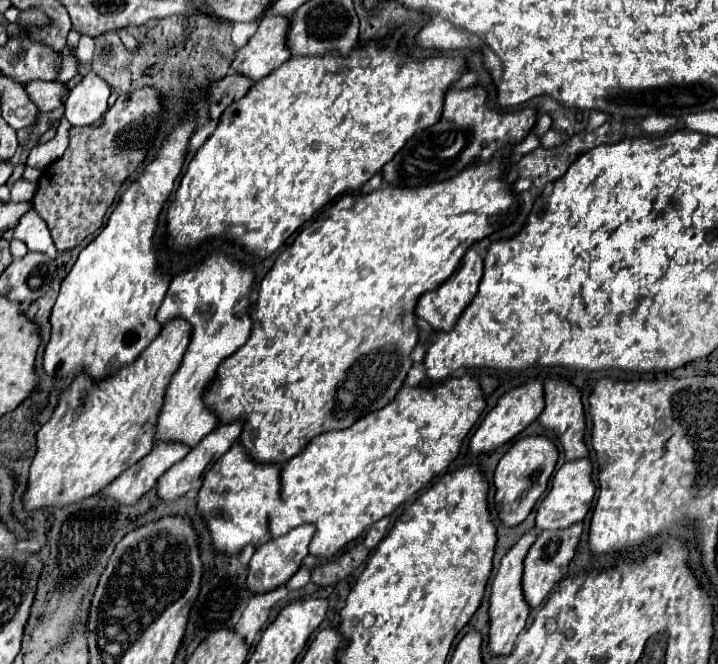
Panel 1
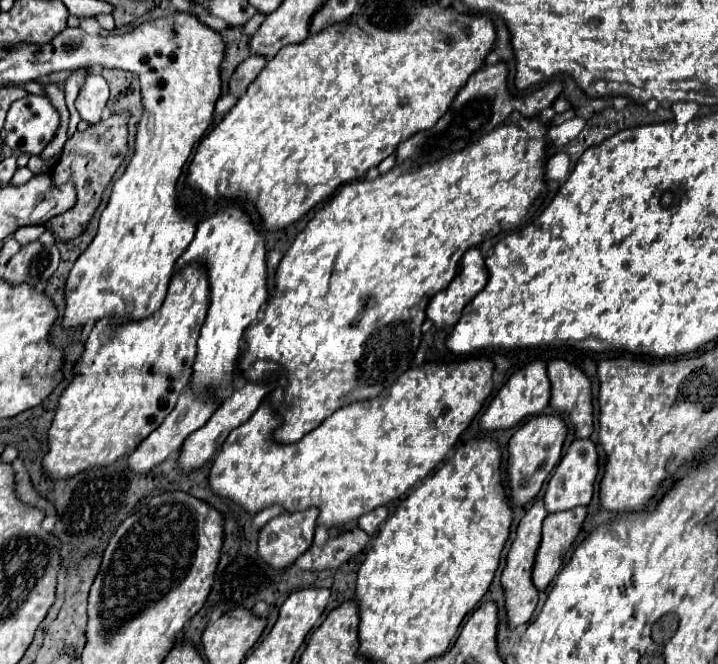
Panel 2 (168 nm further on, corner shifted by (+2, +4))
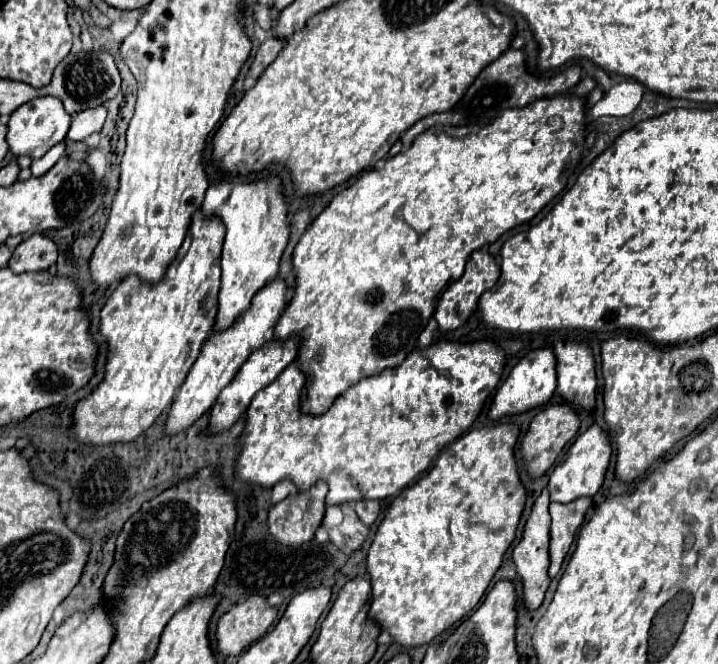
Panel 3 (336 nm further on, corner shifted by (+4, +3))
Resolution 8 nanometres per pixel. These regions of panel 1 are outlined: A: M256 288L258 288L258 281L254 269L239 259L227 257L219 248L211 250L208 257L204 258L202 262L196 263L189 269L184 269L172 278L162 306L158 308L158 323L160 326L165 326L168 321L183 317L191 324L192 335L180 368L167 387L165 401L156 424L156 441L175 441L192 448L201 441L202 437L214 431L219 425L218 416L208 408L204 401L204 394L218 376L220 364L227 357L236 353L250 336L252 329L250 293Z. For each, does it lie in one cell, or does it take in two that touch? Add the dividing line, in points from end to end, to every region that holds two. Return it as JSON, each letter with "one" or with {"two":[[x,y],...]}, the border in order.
{"A":"one"}

